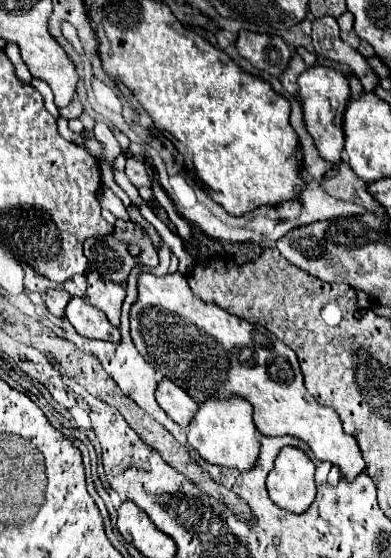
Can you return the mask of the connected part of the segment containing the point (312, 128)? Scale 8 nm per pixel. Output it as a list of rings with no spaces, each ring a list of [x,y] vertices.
[[[316,64],[306,68],[302,76],[298,76],[298,96],[300,106],[304,114],[304,124],[308,134],[314,138],[314,144],[320,152],[320,156],[328,162],[342,160],[344,150],[344,132],[342,132],[342,114],[346,108],[346,102],[350,98],[350,86],[348,80],[340,70]]]

